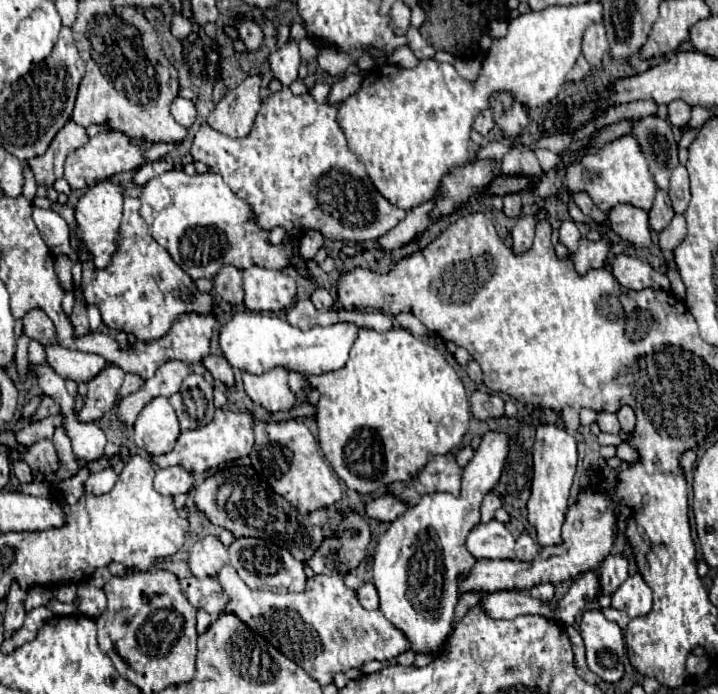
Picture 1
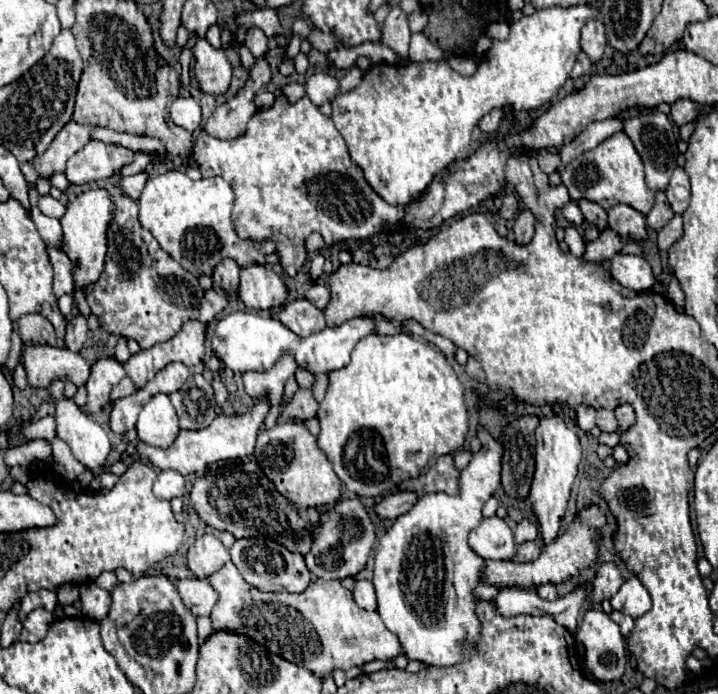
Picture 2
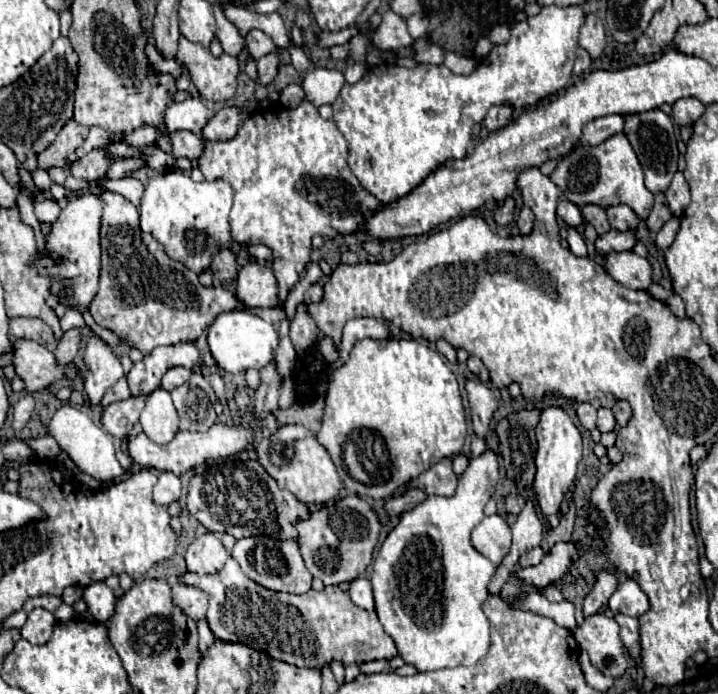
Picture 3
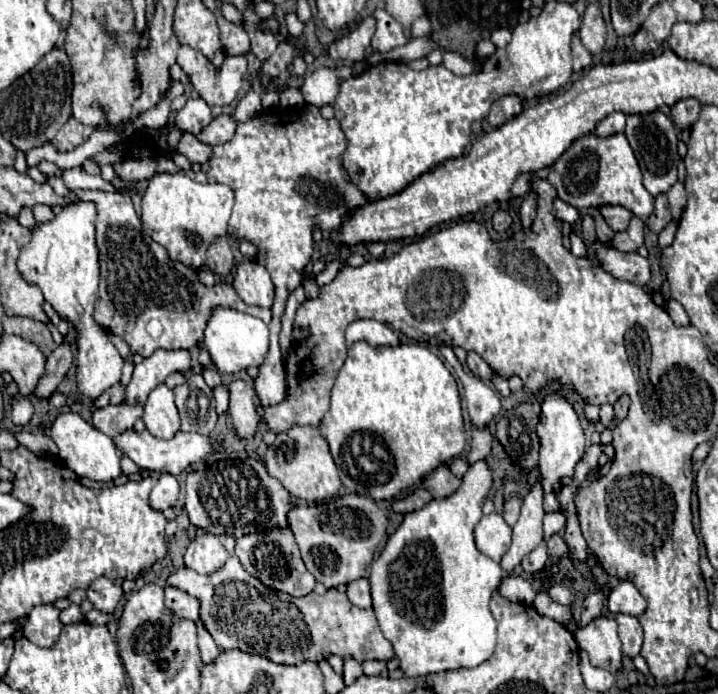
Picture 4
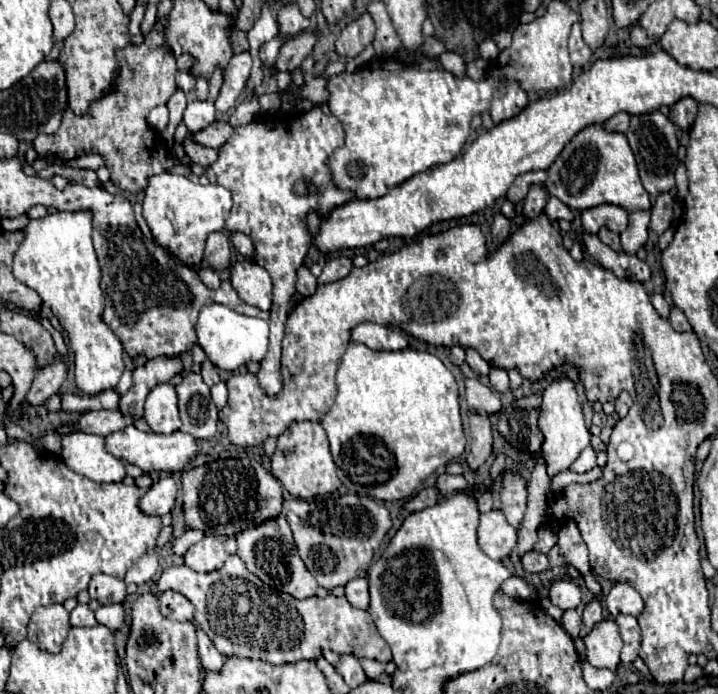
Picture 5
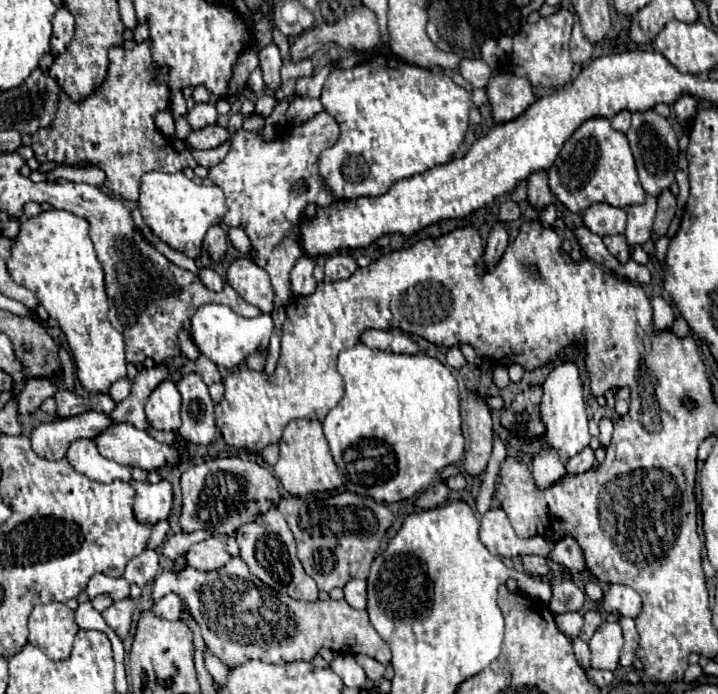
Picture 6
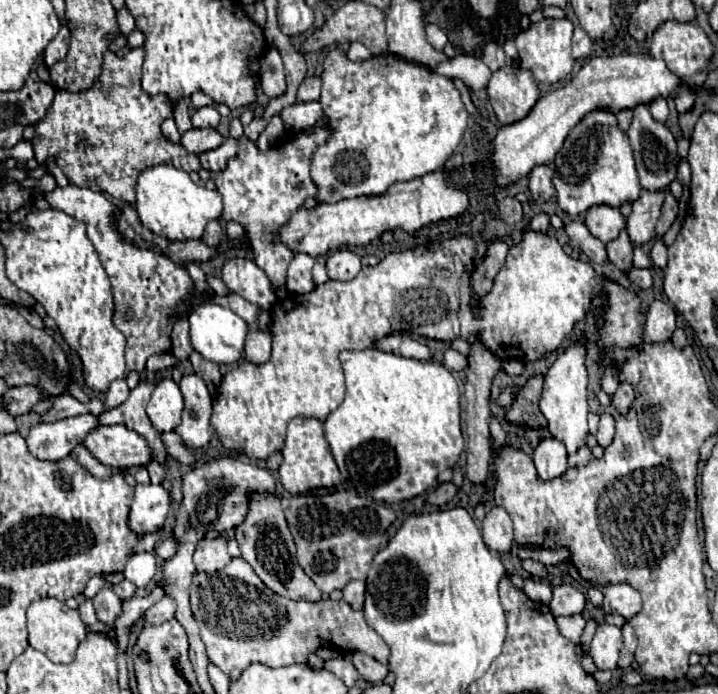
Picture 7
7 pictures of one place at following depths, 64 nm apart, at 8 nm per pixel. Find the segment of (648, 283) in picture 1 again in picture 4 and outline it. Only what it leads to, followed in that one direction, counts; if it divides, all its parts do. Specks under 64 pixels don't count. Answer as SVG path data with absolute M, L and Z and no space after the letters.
M594 244L594 248L602 268L614 278L636 286L646 286L650 282L650 264L638 252L620 252L604 244Z

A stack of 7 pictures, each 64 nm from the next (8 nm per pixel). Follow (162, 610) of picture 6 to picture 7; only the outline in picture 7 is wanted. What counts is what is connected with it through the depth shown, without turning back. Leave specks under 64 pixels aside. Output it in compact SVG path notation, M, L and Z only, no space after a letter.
M164 596L158 604L154 604L150 610L146 610L144 618L152 624L162 624L166 620L172 620L176 614L176 602L172 596Z

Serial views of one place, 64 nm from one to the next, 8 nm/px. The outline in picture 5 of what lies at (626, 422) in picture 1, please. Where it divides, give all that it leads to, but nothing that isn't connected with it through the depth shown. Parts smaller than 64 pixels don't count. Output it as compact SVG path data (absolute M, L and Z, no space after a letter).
M622 392L622 394L616 398L616 414L618 414L620 418L624 418L624 416L628 414L630 406L632 406L632 398L630 398L630 394L628 394L628 392Z

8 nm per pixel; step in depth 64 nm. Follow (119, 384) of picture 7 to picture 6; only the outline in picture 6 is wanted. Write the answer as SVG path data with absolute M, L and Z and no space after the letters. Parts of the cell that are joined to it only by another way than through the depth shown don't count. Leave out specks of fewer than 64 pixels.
M122 378L122 380L118 380L118 382L110 388L110 396L112 396L116 402L124 400L124 396L128 396L128 392L130 392L130 386L132 386L132 382L130 382L128 378Z

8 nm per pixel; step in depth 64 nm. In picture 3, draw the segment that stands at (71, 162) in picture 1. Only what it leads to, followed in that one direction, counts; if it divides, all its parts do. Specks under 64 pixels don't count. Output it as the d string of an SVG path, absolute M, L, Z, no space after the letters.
M96 148L96 150L90 150L88 154L84 154L82 158L78 158L76 162L68 164L68 170L74 178L98 180L98 178L106 176L112 162L114 162L112 156L108 156L102 148Z

